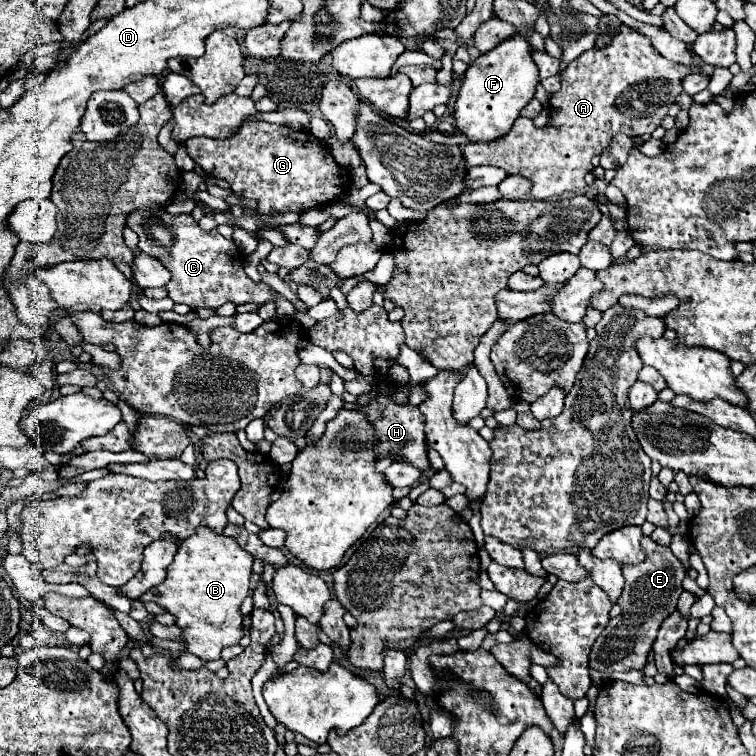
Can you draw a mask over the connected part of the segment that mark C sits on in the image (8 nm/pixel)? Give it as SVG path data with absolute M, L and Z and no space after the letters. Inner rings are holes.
M166 210L132 212L126 224L138 232L140 250L148 252L170 270L172 278L166 284L166 290L176 304L188 304L192 310L216 310L226 302L234 302L236 306L246 302L264 304L272 296L272 288L246 276L244 256L234 240L226 240L216 230L202 230L190 214L168 214ZM166 238L170 238L170 242L162 244Z

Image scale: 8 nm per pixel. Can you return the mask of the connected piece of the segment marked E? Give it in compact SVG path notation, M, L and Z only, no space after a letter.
M650 536L642 538L642 548L648 552L648 560L638 566L624 568L624 592L618 600L622 614L610 622L604 634L594 642L590 652L590 668L600 672L630 672L630 670L644 670L656 634L664 618L676 612L678 596L682 594L682 580L684 568L680 560L672 554L670 548L658 546L650 540Z

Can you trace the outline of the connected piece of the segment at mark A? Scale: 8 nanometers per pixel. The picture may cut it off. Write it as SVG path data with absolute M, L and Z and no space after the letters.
M620 26L620 32L612 38L612 42L606 48L598 48L592 52L584 52L576 62L572 62L561 75L561 88L550 96L550 122L544 128L536 128L532 120L518 118L514 122L514 128L496 142L490 144L466 144L462 154L466 156L466 162L472 166L498 166L508 170L510 174L520 174L532 180L532 198L536 200L550 200L554 196L560 196L564 192L582 190L586 186L584 176L592 170L590 160L600 154L614 134L626 134L626 136L642 136L652 134L662 118L668 114L668 108L674 104L676 96L682 92L682 76L696 72L694 68L686 68L682 64L670 62L664 56L660 56L650 40L628 26Z

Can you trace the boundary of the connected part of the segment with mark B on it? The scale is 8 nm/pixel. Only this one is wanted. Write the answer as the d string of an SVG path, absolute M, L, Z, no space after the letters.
M198 528L194 536L178 546L174 562L168 566L166 580L154 588L154 592L146 592L144 602L156 602L176 618L174 624L182 628L180 642L186 644L186 652L204 662L218 660L226 646L240 644L244 636L240 604L250 592L250 576L250 554L246 554L238 542L210 532L210 528Z

